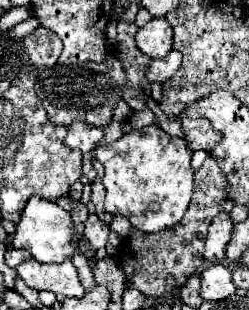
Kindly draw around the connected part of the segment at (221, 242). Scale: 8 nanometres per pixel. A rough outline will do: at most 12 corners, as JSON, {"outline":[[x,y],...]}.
{"outline":[[221,212],[211,222],[203,258],[225,258],[233,220]]}

